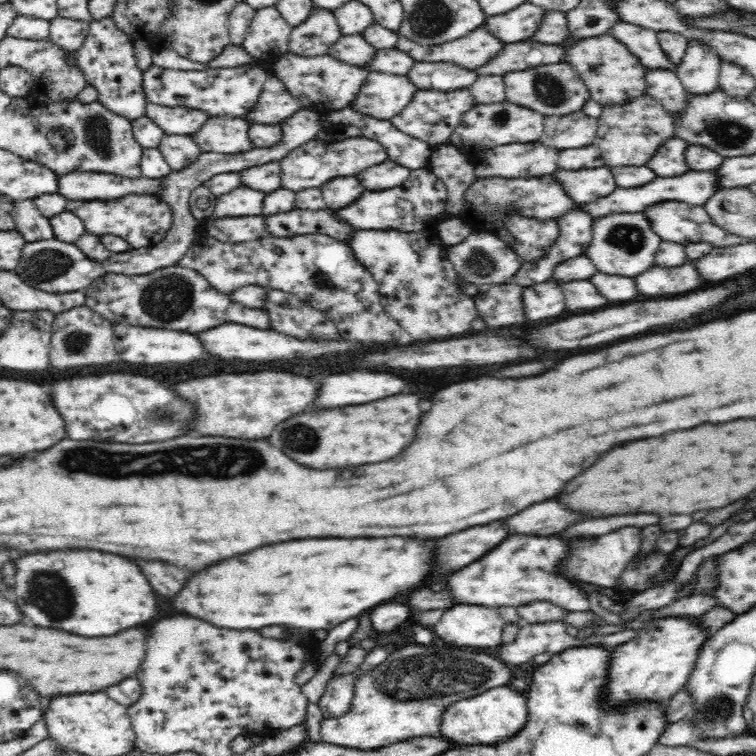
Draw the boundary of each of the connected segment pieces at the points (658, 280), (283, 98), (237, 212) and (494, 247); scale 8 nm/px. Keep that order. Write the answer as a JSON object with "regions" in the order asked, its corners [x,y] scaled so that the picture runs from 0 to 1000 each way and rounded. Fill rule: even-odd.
{"regions":[[[[918,347],[902,349],[894,354],[860,354],[852,362],[841,365],[841,381],[854,392],[884,392],[921,384],[931,376],[931,368],[923,365]]],[[[357,99],[348,110],[341,132],[320,156],[331,164],[369,164],[397,144],[397,136],[384,126],[376,111],[362,99]]],[[[317,246],[307,251],[299,259],[291,259],[286,265],[283,286],[298,288],[299,286],[344,286],[347,283],[347,265],[349,254],[333,251],[328,246]]],[[[646,306],[624,307],[614,320],[601,325],[587,325],[593,345],[599,349],[607,365],[630,378],[640,380],[676,373],[680,362],[688,357],[690,344],[656,311]]]]}

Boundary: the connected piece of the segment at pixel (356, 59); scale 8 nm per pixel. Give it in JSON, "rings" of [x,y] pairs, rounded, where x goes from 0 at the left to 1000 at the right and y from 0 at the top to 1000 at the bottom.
{"rings":[[[454,46],[451,50],[434,66],[437,74],[455,81],[458,85],[479,89],[479,85],[487,85],[495,74],[495,65],[480,50],[479,46]]]}

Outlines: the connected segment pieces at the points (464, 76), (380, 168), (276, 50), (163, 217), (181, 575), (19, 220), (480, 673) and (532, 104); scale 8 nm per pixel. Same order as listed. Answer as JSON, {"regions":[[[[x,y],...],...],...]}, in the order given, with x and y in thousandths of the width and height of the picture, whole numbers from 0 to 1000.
{"regions":[[[[550,85],[542,90],[538,103],[556,119],[608,119],[630,110],[630,98],[601,85]]],[[[509,212],[505,217],[487,222],[474,230],[474,238],[484,251],[513,251],[529,245],[537,238],[544,225],[532,221],[517,212]]],[[[364,7],[340,12],[319,61],[341,82],[365,78],[382,69],[385,41],[386,36],[376,28]]],[[[175,257],[175,259],[164,259],[159,265],[146,265],[146,267],[90,265],[90,278],[108,288],[108,294],[114,296],[114,308],[151,310],[151,312],[159,312],[167,320],[172,320],[177,329],[208,324],[228,302],[229,295],[228,276],[208,258],[183,259],[183,257]]],[[[183,741],[183,749],[188,751],[198,775],[220,791],[230,791],[243,778],[243,772],[251,762],[249,754],[238,754],[238,751],[230,751],[222,746],[212,746],[212,743]]],[[[44,263],[17,266],[16,286],[25,308],[34,320],[63,317],[70,313],[65,288],[56,286]]],[[[540,854],[521,862],[505,881],[500,880],[472,899],[464,938],[455,947],[427,951],[425,979],[474,992],[492,992],[553,974],[582,974],[585,944],[595,931],[636,919],[646,911],[675,907],[680,897],[675,878],[661,873],[652,861],[606,860],[598,854]]],[[[746,81],[738,85],[714,86],[667,99],[669,132],[696,143],[704,143],[724,153],[746,153],[751,148],[770,146],[772,135],[782,130],[775,112],[767,104],[766,95]]]]}

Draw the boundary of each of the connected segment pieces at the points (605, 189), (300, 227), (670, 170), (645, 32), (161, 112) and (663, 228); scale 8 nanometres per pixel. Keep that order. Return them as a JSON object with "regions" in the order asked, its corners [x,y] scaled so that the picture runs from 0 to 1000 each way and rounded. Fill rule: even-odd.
{"regions":[[[[802,220],[765,228],[735,225],[733,233],[735,238],[741,238],[746,254],[751,254],[751,259],[765,270],[786,267],[794,259],[804,259],[815,249],[812,233]]],[[[386,278],[370,286],[352,286],[357,312],[397,312],[397,310],[434,310],[444,317],[463,315],[468,302],[447,294],[437,278],[413,280],[413,278]]],[[[894,180],[880,185],[862,206],[862,212],[857,212],[853,217],[857,222],[862,222],[868,228],[868,233],[899,233],[905,228],[910,228],[907,212],[905,212],[905,198],[909,198],[909,188]]],[[[817,26],[804,45],[825,58],[853,90],[894,91],[893,86],[881,78],[881,70],[873,62],[865,40]]],[[[194,136],[192,152],[224,179],[254,179],[278,155],[267,146],[242,140],[218,142],[201,136]]],[[[878,267],[868,270],[862,275],[852,275],[854,290],[860,291],[860,299],[876,317],[897,320],[897,323],[918,323],[918,320],[939,320],[942,325],[966,325],[976,323],[985,316],[981,312],[960,307],[956,302],[944,299],[939,294],[939,286],[929,272],[913,272],[913,270],[899,270],[899,267]]]]}

